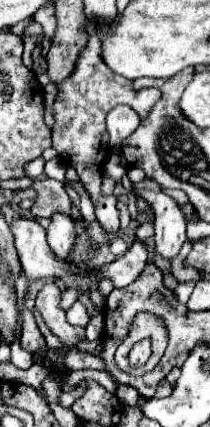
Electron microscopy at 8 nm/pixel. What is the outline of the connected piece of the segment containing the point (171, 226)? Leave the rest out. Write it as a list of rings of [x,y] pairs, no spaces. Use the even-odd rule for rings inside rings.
[[[136,188],[136,192],[144,200],[148,200],[150,206],[154,208],[156,252],[166,260],[174,260],[174,256],[180,252],[182,244],[186,242],[186,218],[182,214],[178,202],[174,202],[170,196],[164,196],[162,192],[154,192],[154,190]],[[152,200],[158,200],[158,202],[152,202]]]

